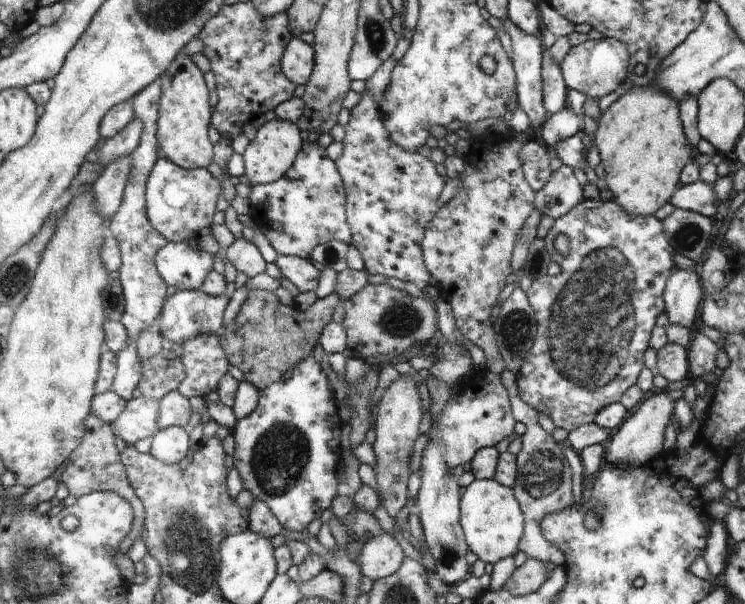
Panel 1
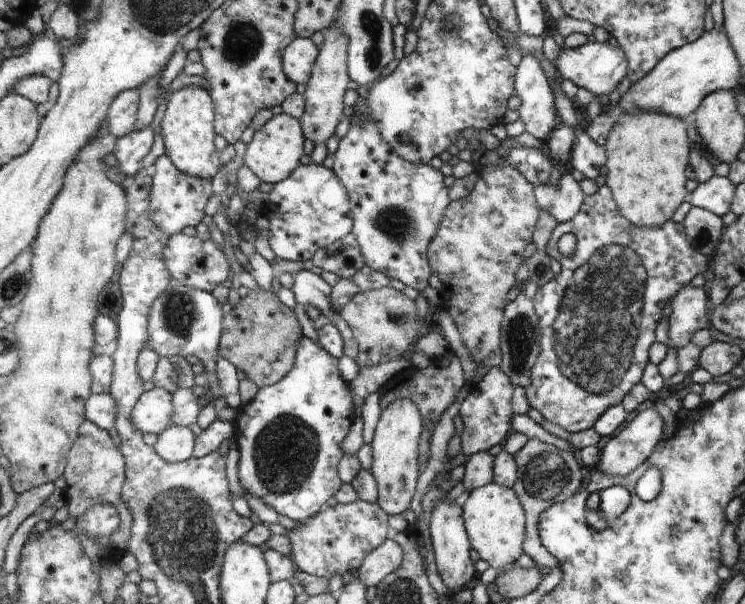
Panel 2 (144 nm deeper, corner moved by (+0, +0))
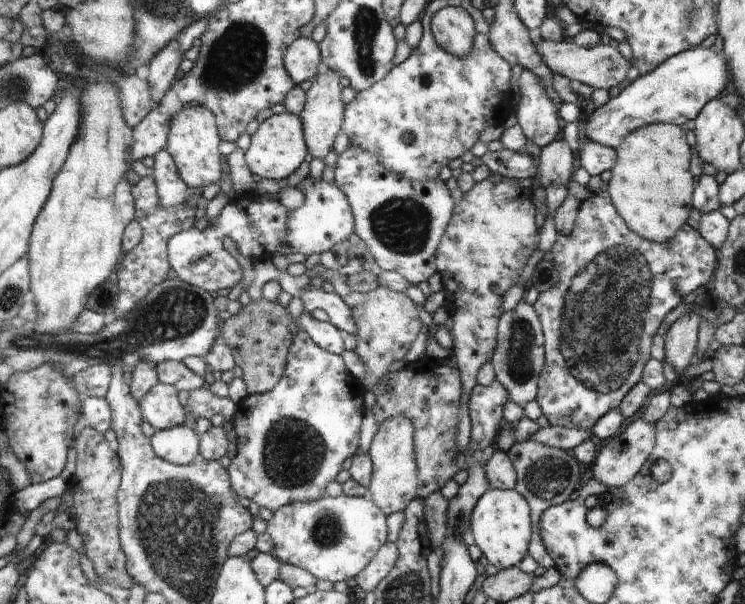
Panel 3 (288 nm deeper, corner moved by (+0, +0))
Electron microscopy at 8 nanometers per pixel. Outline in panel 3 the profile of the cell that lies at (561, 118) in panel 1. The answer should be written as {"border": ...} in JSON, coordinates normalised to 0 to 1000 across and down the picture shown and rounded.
{"border":[[[750,228],[732,245],[721,262],[723,268],[723,305],[734,311],[737,305],[761,305],[772,281],[772,255],[758,228]]]}

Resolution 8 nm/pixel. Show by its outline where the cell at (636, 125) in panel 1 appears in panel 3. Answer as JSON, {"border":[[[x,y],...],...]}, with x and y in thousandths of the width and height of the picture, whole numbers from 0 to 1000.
{"border":[[[871,205],[844,219],[826,245],[826,272],[815,301],[815,318],[826,348],[844,377],[860,394],[890,404],[917,374],[925,344],[930,344],[928,288],[922,281],[925,245],[919,222],[906,205]]]}

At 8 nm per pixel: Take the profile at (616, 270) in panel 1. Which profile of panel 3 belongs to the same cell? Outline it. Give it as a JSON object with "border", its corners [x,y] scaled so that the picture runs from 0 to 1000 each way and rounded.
{"border":[[[815,315],[799,318],[799,321],[793,321],[788,331],[783,331],[769,371],[772,371],[772,374],[769,374],[766,387],[764,387],[761,394],[758,394],[756,387],[748,387],[748,391],[745,391],[748,397],[742,401],[742,407],[740,407],[740,414],[737,414],[740,424],[742,424],[740,430],[742,430],[742,437],[745,437],[745,444],[748,444],[748,454],[750,454],[750,467],[748,467],[740,480],[726,483],[726,487],[721,490],[721,497],[715,500],[715,513],[718,513],[718,520],[721,520],[721,526],[723,526],[723,533],[726,533],[726,546],[729,546],[729,560],[732,560],[732,566],[729,566],[732,599],[729,599],[726,616],[723,616],[718,666],[723,669],[729,689],[734,692],[734,699],[737,699],[740,705],[766,709],[766,712],[793,712],[815,682],[828,679],[831,669],[834,669],[834,662],[836,662],[836,656],[839,656],[852,636],[860,632],[860,623],[863,623],[863,619],[860,619],[860,609],[866,609],[868,599],[871,599],[871,570],[874,570],[877,556],[882,553],[882,543],[885,543],[885,536],[890,533],[893,520],[901,517],[901,513],[906,513],[906,510],[914,513],[917,507],[922,507],[922,500],[928,497],[930,480],[933,480],[936,474],[949,474],[952,457],[960,454],[957,447],[960,447],[962,440],[960,440],[960,414],[957,414],[957,407],[952,407],[952,404],[949,404],[930,377],[925,377],[922,371],[917,371],[917,374],[906,384],[906,391],[903,391],[901,397],[890,401],[890,404],[871,401],[871,397],[860,394],[858,387],[852,387],[852,384],[844,377],[844,371],[836,364],[836,358],[826,348],[826,338],[823,338],[820,321],[817,321]]]}

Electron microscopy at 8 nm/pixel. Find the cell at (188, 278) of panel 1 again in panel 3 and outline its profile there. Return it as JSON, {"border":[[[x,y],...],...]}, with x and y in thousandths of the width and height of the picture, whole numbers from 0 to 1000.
{"border":[[[321,325],[313,338],[305,338],[286,374],[275,384],[251,381],[238,387],[227,401],[227,427],[230,440],[238,450],[240,464],[272,477],[283,487],[291,480],[313,477],[326,460],[326,444],[321,430],[305,417],[305,401],[313,394],[326,424],[337,424],[340,430],[366,430],[372,414],[377,421],[393,421],[393,411],[385,397],[388,374],[388,344],[377,331],[348,331],[342,325]]]}

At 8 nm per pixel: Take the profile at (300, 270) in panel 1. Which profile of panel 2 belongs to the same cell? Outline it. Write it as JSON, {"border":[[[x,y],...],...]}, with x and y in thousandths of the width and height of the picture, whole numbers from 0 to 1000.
{"border":[[[401,447],[399,454],[393,454],[393,487],[399,493],[399,520],[401,520],[401,533],[407,536],[407,550],[409,550],[409,560],[417,560],[423,566],[431,563],[428,550],[420,546],[420,536],[417,536],[417,526],[412,523],[409,510],[415,503],[420,503],[431,520],[436,520],[444,533],[450,533],[458,520],[450,517],[450,507],[444,500],[444,487],[447,487],[447,477],[426,454],[415,450],[415,447]]]}

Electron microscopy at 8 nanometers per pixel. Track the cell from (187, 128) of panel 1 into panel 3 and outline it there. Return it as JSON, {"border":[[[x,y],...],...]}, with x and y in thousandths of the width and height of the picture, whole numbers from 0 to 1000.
{"border":[[[254,175],[254,179],[246,179],[246,185],[240,185],[235,192],[235,199],[230,202],[224,248],[230,252],[230,258],[235,258],[243,291],[246,291],[246,298],[251,298],[254,308],[272,311],[278,305],[294,305],[294,298],[299,291],[299,268],[297,268],[299,262],[294,252],[297,232],[299,228],[294,222],[294,199],[283,179]]]}

